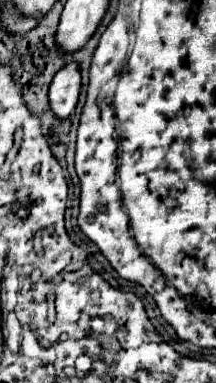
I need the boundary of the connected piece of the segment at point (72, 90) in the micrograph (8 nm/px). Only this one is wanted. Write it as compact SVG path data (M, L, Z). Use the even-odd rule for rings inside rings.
M70 63L64 69L60 69L50 83L50 93L48 93L50 109L54 109L54 115L64 121L74 111L78 95L80 95L80 73L78 65Z

